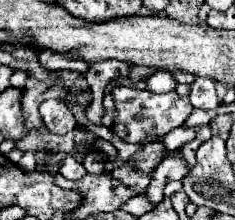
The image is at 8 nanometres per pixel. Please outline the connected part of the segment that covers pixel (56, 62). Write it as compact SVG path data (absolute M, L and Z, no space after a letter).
M48 49L42 50L44 52L38 53L38 59L43 67L47 69L56 71L56 70L70 70L78 71L80 73L87 73L89 69L89 64L85 61L80 60L69 60L66 59L63 55L52 52Z

